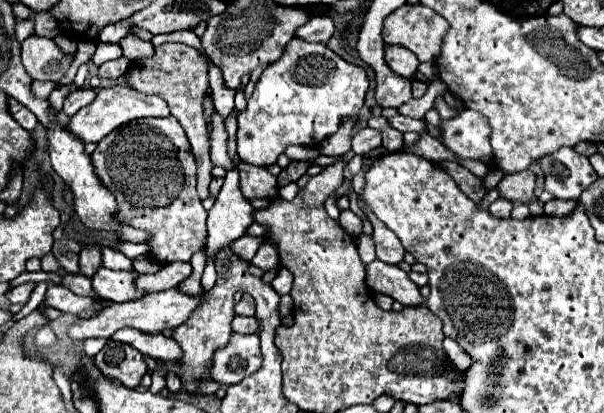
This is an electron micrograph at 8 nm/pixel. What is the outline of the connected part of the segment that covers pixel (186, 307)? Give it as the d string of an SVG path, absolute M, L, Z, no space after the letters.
M179 288L173 290L163 290L161 294L149 294L141 300L135 302L125 302L125 304L111 304L107 308L103 308L97 316L87 318L87 320L77 320L77 324L73 324L69 328L69 336L73 340L87 340L87 338L111 338L119 328L131 326L137 328L141 332L149 332L149 334L159 334L163 330L173 330L179 324L183 324L185 320L189 320L189 314L193 314L193 310L205 300L205 294L201 296L189 296L185 292L181 292Z

